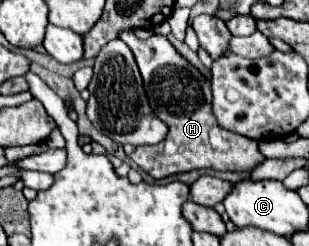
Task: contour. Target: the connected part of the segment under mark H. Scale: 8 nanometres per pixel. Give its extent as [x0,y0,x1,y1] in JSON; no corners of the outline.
[118,31,264,179]

